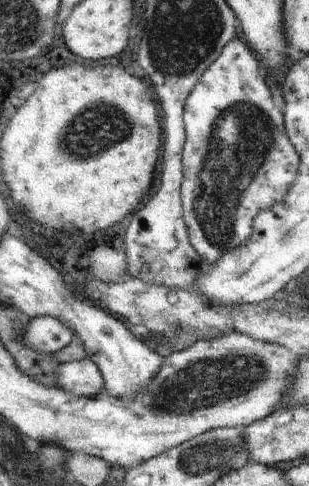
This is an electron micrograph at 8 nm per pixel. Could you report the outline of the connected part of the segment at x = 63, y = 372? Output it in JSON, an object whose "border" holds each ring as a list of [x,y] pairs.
{"border":[[[90,359],[60,363],[56,368],[56,387],[79,397],[98,396],[105,391],[104,378]]]}

